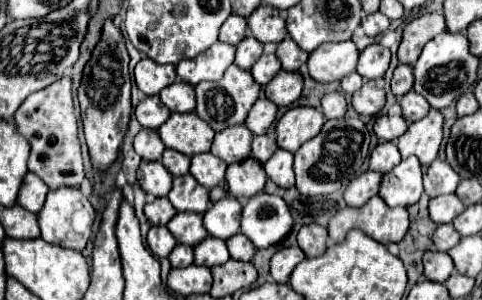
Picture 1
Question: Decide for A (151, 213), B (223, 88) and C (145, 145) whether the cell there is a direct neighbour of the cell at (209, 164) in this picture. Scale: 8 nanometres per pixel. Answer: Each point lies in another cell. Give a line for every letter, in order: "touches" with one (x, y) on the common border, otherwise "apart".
A: apart
B: apart
C: apart

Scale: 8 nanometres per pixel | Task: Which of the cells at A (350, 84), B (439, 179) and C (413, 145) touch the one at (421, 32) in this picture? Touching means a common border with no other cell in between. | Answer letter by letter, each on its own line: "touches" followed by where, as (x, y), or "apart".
A: apart
B: apart
C: apart

